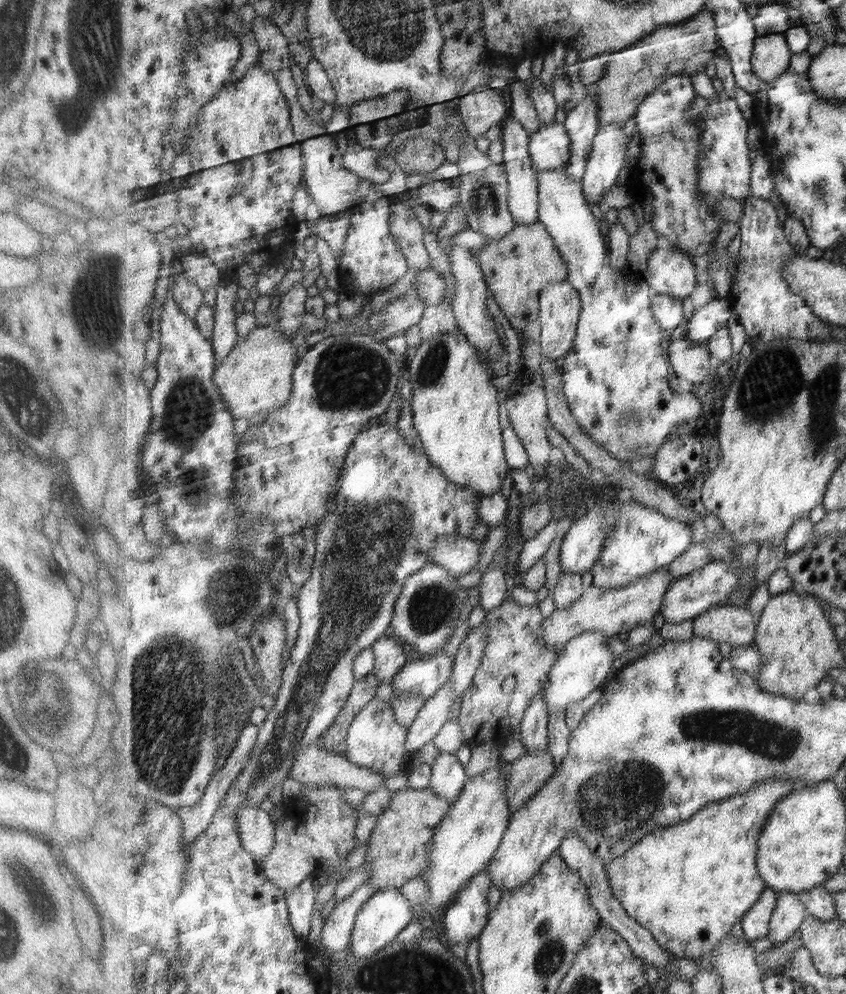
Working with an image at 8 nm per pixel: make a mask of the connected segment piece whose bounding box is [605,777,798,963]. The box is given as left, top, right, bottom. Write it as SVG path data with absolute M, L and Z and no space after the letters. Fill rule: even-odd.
M793 779L765 781L745 794L729 797L699 810L693 818L675 826L659 826L631 846L623 856L605 863L610 886L627 913L649 929L658 944L678 958L705 963L706 957L741 922L768 889L757 867L759 838L775 806L798 788Z

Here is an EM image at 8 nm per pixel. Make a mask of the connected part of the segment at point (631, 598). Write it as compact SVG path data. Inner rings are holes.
M663 567L625 587L605 589L605 587L591 584L576 603L563 610L558 608L549 618L545 617L543 636L545 643L553 649L563 651L572 638L591 630L601 631L603 636L615 636L624 630L630 632L632 628L651 623L660 613L663 598L676 579L675 575L671 575L668 567Z

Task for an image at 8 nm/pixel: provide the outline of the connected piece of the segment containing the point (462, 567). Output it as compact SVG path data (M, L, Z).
M481 536L472 539L462 537L442 537L431 550L431 563L447 567L451 574L463 576L474 570L481 560L483 548Z

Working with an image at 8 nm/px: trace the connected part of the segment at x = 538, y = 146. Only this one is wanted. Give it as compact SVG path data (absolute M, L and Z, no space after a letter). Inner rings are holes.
M565 123L544 125L530 133L529 153L532 163L539 171L567 168L571 160L571 135Z

